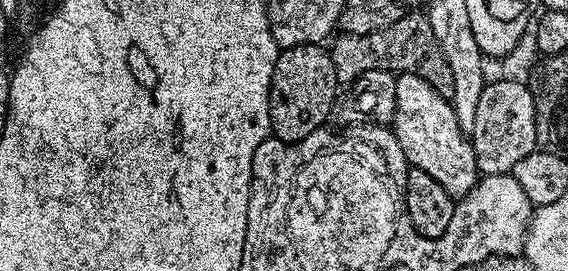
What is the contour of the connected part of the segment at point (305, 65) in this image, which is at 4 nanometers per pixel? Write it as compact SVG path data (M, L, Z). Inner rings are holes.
M319 44L279 50L268 96L272 124L270 133L275 140L285 143L302 142L317 132L327 117L333 116L334 102L338 97L336 65L324 48L323 44Z

